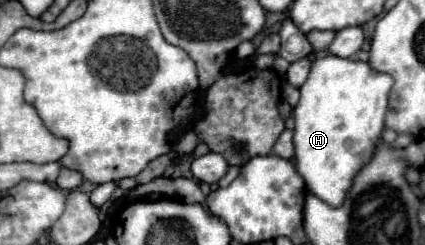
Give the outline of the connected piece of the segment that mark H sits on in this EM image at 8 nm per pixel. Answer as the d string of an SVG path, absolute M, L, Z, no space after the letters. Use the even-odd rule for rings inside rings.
M333 53L313 59L309 77L299 89L301 97L293 111L295 165L309 193L333 207L343 203L343 195L347 195L355 171L371 159L375 143L381 139L391 85L391 75L375 71L365 61L353 61Z

